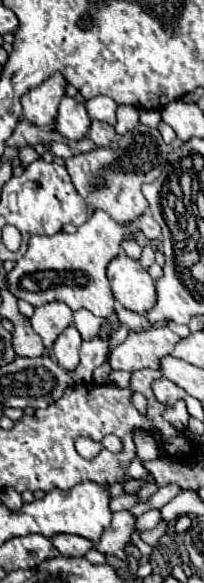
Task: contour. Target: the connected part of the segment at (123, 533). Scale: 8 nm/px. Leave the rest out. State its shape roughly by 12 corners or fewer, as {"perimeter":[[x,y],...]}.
{"perimeter":[[131,510],[113,514],[111,526],[95,548],[127,560],[123,546],[131,540],[135,516]]}

